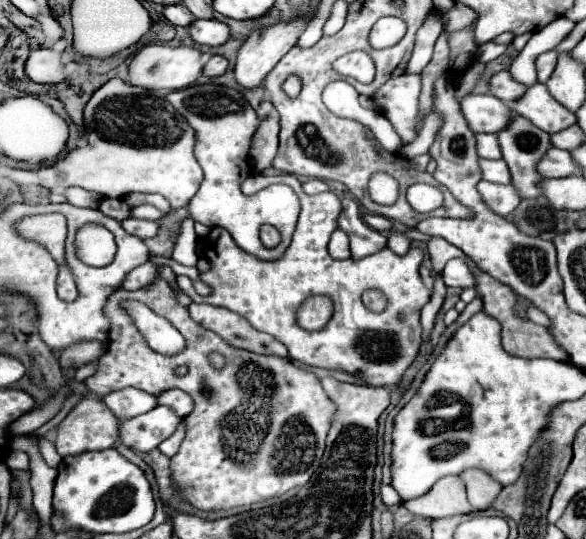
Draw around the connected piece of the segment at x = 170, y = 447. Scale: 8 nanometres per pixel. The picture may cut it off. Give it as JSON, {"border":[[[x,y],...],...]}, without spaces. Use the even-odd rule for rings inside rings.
{"border":[[[184,421],[180,423],[180,427],[176,429],[176,433],[174,433],[172,437],[168,437],[166,441],[162,441],[162,443],[158,445],[158,449],[160,449],[164,455],[168,455],[168,457],[174,457],[174,455],[178,453],[178,447],[180,447],[182,439],[184,439]]]}

